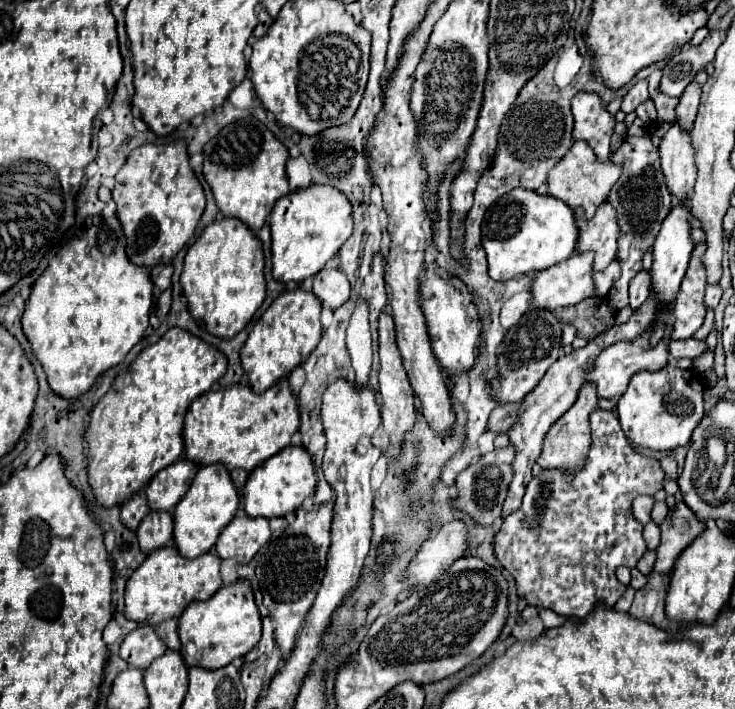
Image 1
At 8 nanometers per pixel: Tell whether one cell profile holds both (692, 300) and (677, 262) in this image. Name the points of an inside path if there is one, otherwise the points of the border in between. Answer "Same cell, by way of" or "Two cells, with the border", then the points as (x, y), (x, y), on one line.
Two cells, with the border (672, 304), (679, 293), (681, 282), (686, 274), (695, 246)

